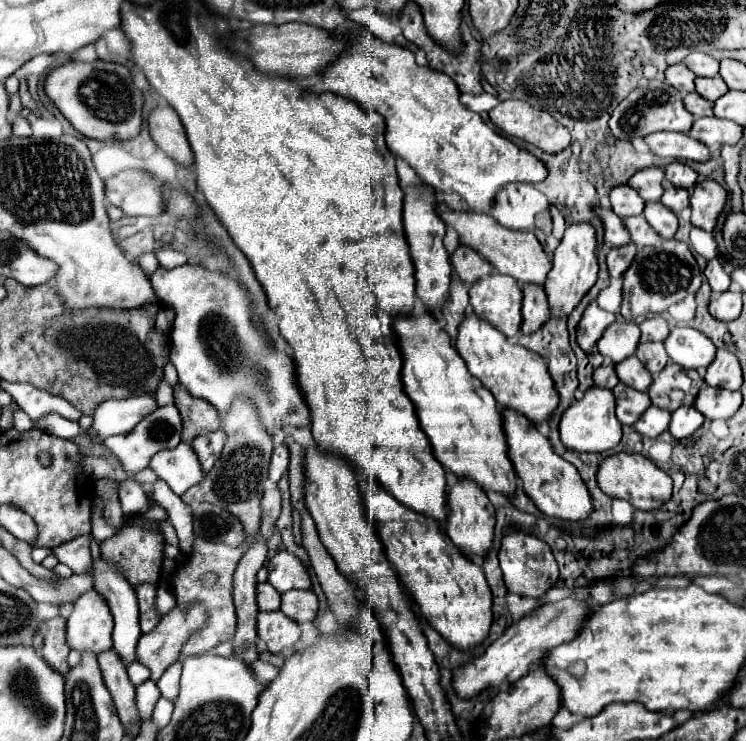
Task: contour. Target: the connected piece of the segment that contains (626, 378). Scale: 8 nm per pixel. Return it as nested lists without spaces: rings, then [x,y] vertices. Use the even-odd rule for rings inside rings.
[[[634,355],[624,359],[622,363],[618,363],[616,365],[616,373],[618,373],[618,377],[620,377],[620,381],[624,385],[628,385],[628,387],[632,387],[636,391],[648,391],[648,387],[652,383],[650,371]]]

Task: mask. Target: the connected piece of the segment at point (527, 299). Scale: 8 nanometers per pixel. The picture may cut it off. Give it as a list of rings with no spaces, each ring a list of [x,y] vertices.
[[[522,287],[522,293],[522,333],[530,335],[550,319],[548,297],[544,293],[544,287]]]

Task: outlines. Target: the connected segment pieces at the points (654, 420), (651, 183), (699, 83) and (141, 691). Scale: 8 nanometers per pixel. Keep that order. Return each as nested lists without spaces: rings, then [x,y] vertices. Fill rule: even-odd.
[[[652,405],[652,407],[648,407],[644,411],[644,415],[634,425],[634,429],[644,437],[652,437],[654,439],[654,437],[662,435],[668,429],[668,423],[670,423],[670,413]]]
[[[648,167],[638,171],[630,181],[628,181],[644,201],[660,201],[664,193],[664,169],[660,167]]]
[[[696,77],[696,93],[700,93],[704,99],[714,103],[718,97],[728,93],[728,85],[724,83],[722,77],[712,77],[712,79]]]
[[[148,679],[142,685],[136,687],[136,705],[138,705],[138,713],[140,713],[140,721],[148,719],[152,715],[154,703],[160,699],[160,689],[158,685]]]

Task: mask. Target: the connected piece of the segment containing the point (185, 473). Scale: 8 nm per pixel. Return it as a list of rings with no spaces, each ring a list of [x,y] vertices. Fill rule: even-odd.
[[[186,441],[174,449],[156,453],[150,469],[158,475],[158,479],[166,481],[176,495],[182,495],[186,489],[198,485],[206,477],[194,449]]]

